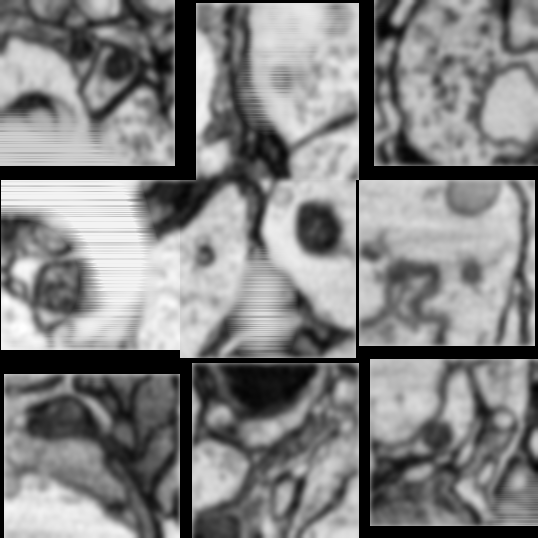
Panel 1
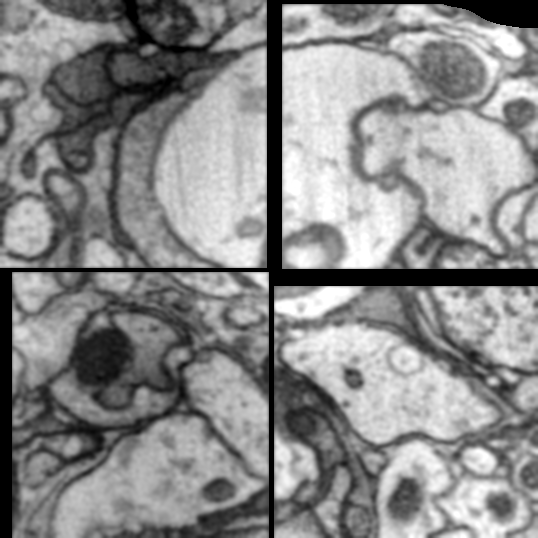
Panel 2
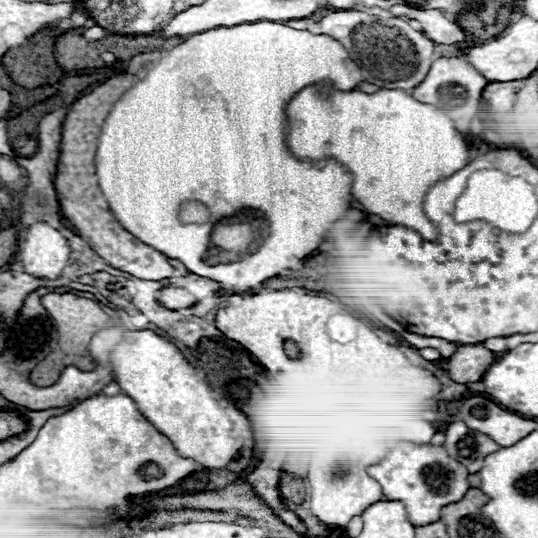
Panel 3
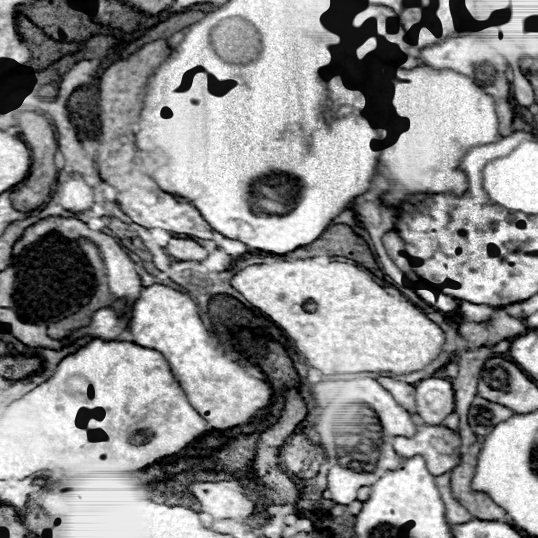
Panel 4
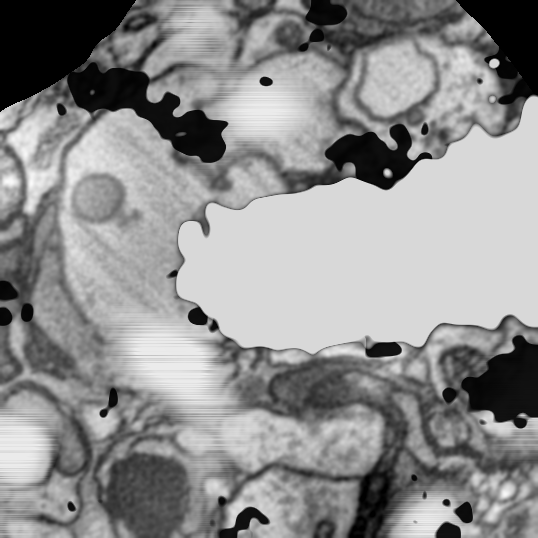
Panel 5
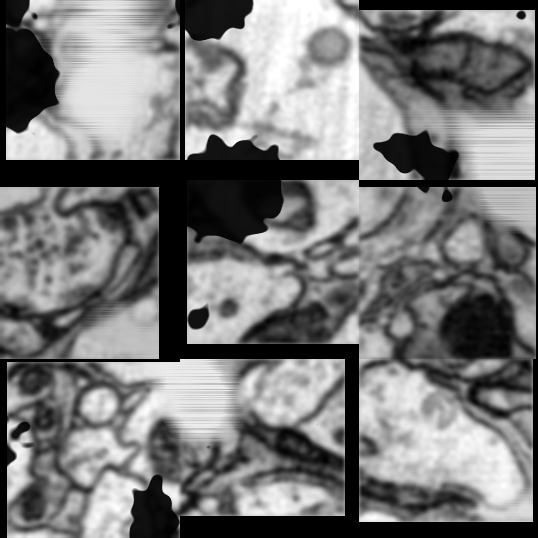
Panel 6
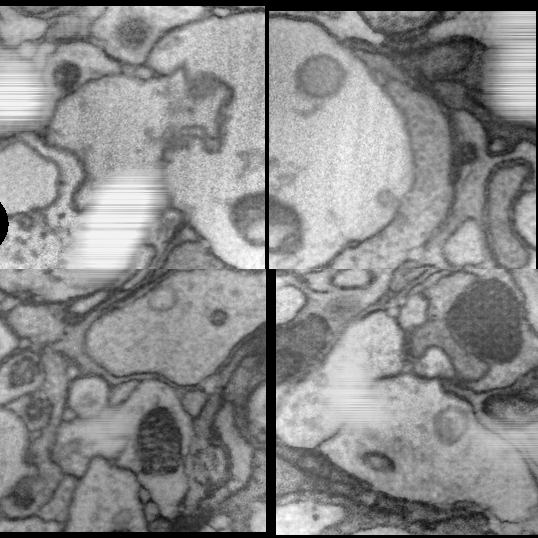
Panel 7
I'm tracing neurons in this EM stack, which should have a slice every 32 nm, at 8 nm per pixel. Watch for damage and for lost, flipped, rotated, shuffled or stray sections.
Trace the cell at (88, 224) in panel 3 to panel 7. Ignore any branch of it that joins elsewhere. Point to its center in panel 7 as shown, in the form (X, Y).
(420, 213)

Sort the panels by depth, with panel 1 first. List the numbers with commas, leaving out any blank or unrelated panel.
1, 4, 5, 7, 6, 2, 3

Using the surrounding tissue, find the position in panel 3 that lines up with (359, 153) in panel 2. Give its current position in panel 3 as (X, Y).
(291, 135)

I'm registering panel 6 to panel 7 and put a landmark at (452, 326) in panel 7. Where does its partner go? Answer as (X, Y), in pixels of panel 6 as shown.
(442, 336)

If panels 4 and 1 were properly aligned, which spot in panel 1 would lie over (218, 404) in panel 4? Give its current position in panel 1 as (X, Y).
(311, 161)

